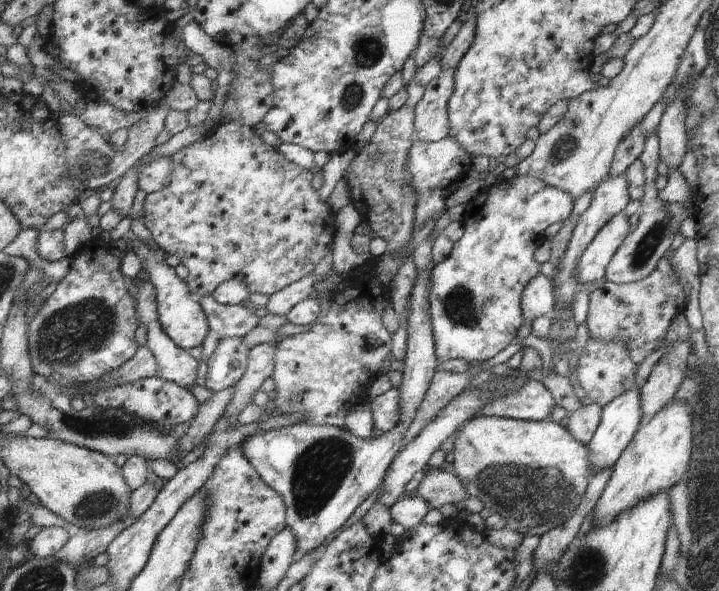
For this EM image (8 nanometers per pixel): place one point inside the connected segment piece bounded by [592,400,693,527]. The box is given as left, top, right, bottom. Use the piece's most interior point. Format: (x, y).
(656, 459)

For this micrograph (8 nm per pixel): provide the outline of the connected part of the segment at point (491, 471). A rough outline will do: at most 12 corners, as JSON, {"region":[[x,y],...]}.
{"region":[[553,420],[454,434],[467,492],[522,535],[576,513],[589,447]]}

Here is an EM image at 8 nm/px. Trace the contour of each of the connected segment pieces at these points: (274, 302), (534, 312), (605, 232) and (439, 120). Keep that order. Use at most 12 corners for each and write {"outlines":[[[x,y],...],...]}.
{"outlines":[[[311,273],[271,295],[265,308],[287,316],[315,290]],[[539,275],[524,290],[524,321],[551,316],[554,282]],[[619,211],[581,257],[583,286],[606,278],[607,267],[629,236]],[[455,71],[439,72],[416,106],[417,140],[449,137]]]}

